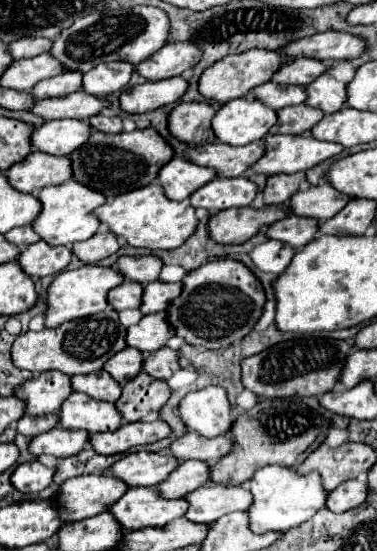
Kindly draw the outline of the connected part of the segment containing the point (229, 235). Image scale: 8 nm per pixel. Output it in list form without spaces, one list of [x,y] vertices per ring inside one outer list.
[[[285,204],[283,206],[261,206],[257,208],[229,208],[219,212],[209,220],[209,234],[219,244],[241,244],[257,234],[267,224],[275,224],[277,220],[285,218]]]

